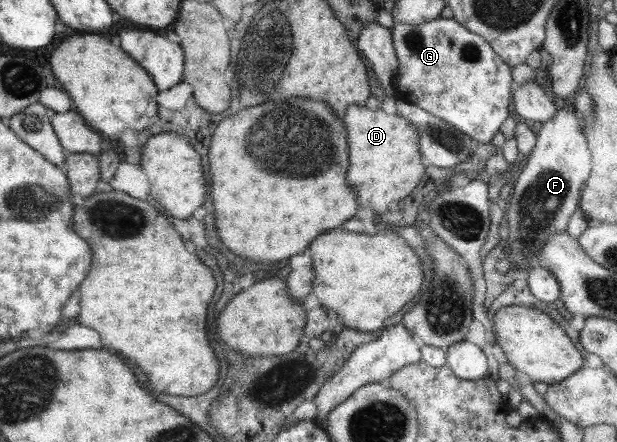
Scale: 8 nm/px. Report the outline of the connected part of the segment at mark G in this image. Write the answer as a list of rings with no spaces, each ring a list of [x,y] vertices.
[[[437,17],[430,21],[425,21],[423,24],[397,24],[393,23],[393,27],[390,30],[393,39],[393,46],[395,51],[395,58],[397,59],[397,70],[395,78],[393,79],[393,88],[394,88],[394,99],[396,101],[403,101],[407,103],[414,103],[415,106],[426,110],[429,114],[440,118],[462,132],[466,134],[471,140],[474,140],[477,143],[489,143],[491,136],[497,134],[497,128],[503,124],[503,121],[507,118],[509,110],[509,102],[511,102],[511,67],[507,66],[507,63],[502,61],[502,58],[499,58],[499,55],[494,53],[494,50],[491,50],[490,44],[486,40],[481,39],[477,34],[473,34],[471,31],[467,30],[461,23],[455,22],[453,18],[442,18]]]

